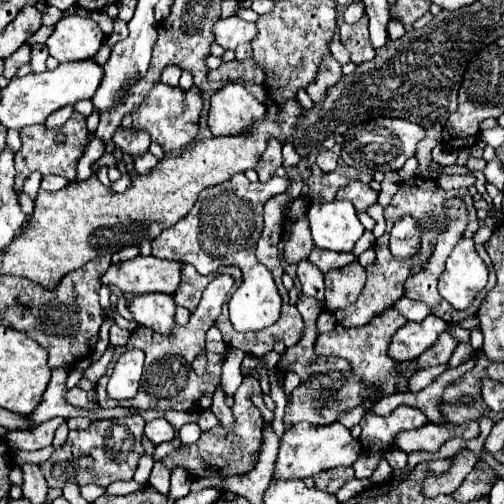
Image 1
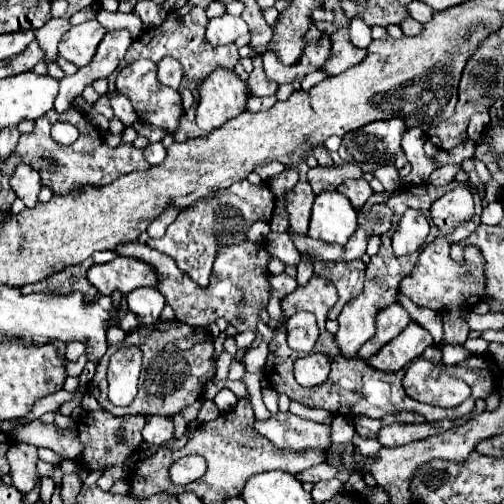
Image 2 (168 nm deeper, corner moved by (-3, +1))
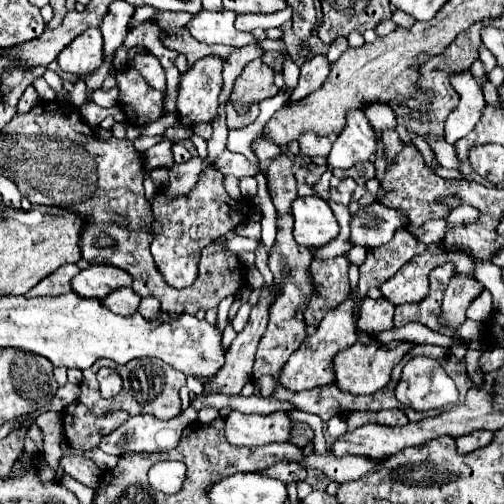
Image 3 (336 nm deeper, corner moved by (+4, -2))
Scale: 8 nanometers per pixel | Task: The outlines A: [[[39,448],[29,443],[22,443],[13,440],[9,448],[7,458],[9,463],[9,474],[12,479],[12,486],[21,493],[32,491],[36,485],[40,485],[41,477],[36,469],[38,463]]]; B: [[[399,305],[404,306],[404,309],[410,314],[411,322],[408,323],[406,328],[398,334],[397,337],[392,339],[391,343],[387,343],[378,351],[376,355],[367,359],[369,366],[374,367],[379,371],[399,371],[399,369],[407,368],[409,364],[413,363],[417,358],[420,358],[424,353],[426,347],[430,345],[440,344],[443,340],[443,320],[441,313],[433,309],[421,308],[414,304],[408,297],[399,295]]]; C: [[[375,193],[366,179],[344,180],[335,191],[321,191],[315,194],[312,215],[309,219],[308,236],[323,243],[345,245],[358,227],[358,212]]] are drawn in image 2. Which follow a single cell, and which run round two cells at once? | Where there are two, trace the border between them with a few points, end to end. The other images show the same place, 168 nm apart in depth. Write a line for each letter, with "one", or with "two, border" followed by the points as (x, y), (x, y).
A: one
B: two, border (411, 321), (413, 320), (423, 326), (430, 333), (435, 343)
C: two, border (337, 190), (348, 200), (358, 210)

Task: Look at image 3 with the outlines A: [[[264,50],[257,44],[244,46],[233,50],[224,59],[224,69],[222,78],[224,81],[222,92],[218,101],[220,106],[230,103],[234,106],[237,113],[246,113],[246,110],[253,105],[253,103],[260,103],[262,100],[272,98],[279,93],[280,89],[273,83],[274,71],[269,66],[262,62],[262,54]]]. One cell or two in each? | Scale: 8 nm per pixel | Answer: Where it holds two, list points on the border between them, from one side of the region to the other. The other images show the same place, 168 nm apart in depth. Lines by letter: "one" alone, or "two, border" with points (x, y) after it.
A: two, border (260, 59), (253, 59), (238, 74), (232, 83), (227, 99), (228, 102)

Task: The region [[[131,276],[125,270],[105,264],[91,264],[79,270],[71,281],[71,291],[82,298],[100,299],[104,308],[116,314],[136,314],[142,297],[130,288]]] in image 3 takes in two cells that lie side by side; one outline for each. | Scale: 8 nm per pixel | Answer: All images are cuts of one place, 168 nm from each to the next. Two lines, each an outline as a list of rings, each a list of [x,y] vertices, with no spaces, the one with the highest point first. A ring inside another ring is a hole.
[[[91,264],[85,270],[79,270],[71,281],[71,291],[82,298],[105,298],[113,290],[130,287],[131,276],[125,270],[105,264]]]
[[[121,287],[113,290],[110,294],[106,294],[105,298],[100,299],[100,303],[111,312],[129,315],[137,313],[137,307],[139,307],[141,300],[142,297],[137,296],[132,288]]]

